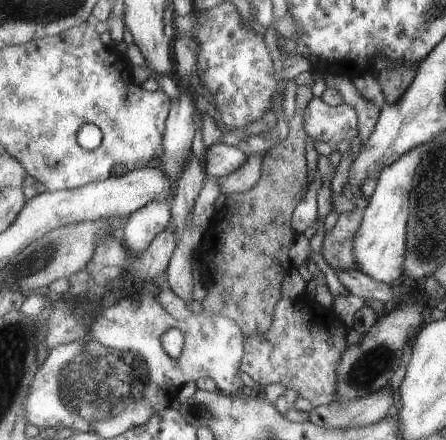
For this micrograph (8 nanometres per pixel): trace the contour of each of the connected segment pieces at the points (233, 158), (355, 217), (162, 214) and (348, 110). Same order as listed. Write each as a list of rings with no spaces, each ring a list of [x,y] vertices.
[[[215,143],[207,150],[204,166],[209,177],[218,180],[239,170],[248,158],[241,148]]]
[[[355,208],[341,213],[336,225],[325,234],[321,253],[337,275],[345,270],[359,269],[355,258],[355,234],[363,224],[365,211]]]
[[[172,200],[151,202],[131,215],[123,230],[124,241],[136,253],[145,251],[172,222]]]
[[[313,97],[304,112],[305,130],[311,139],[339,144],[360,134],[357,108],[347,102],[330,105],[323,97]]]

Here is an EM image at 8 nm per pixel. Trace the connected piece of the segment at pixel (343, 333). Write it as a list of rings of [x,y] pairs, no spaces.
[[[303,293],[298,298],[283,297],[276,307],[273,327],[263,335],[246,338],[246,352],[242,359],[242,370],[260,387],[279,384],[285,389],[292,389],[298,396],[307,399],[313,407],[328,405],[337,401],[337,364],[341,362],[347,350],[348,328],[335,314],[319,305],[309,294]]]

